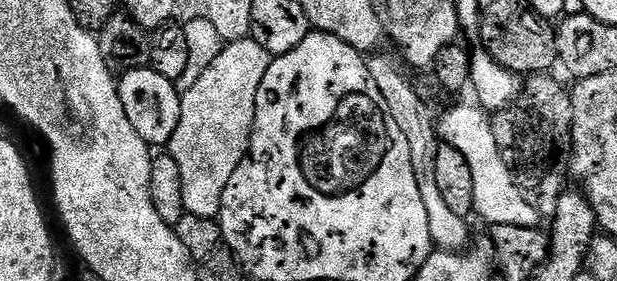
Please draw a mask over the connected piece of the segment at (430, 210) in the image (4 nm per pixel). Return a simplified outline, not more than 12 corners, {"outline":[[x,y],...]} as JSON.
{"outline":[[370,55],[379,86],[411,150],[427,226],[441,250],[470,243],[466,217],[435,186],[439,124],[389,56]]}

